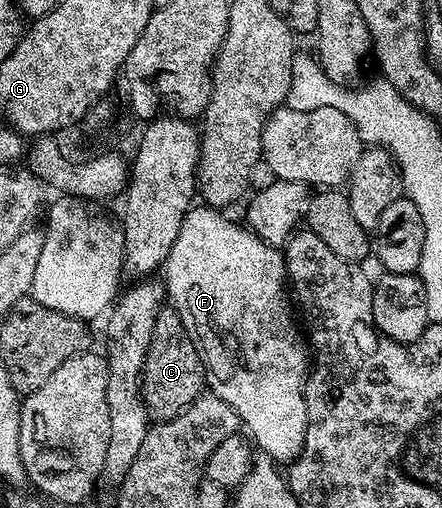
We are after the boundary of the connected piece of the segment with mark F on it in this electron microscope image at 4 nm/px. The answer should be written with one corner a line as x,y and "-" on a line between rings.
191,207
191,209
186,212
186,218
180,227
180,233
176,235
176,243
172,243
172,251
168,255
168,259
165,263
164,274
166,273
166,277
164,276
164,284
169,304
180,315
180,319
188,331
188,335
192,339
192,343
200,355
202,365
206,369
206,383
209,392
215,393
220,399
224,399
224,403
228,403
228,407
232,407
232,411
236,411
241,428
243,430
247,429
245,432
248,434
249,440
253,442
255,446
258,444
261,448
259,450
265,456
272,458
277,464
289,465
298,457
300,451
304,447
304,435
306,434
306,424
308,423
308,415
306,414
308,341
300,325
300,330
298,330
298,325
294,322
295,310
292,308
292,301
288,296
286,258
277,248
269,245
268,242
262,241
261,238
259,238
253,230
247,228
245,224
239,223
239,225
237,225
236,222
229,221
229,219
222,214
225,212
219,211
214,207
201,208
202,209

